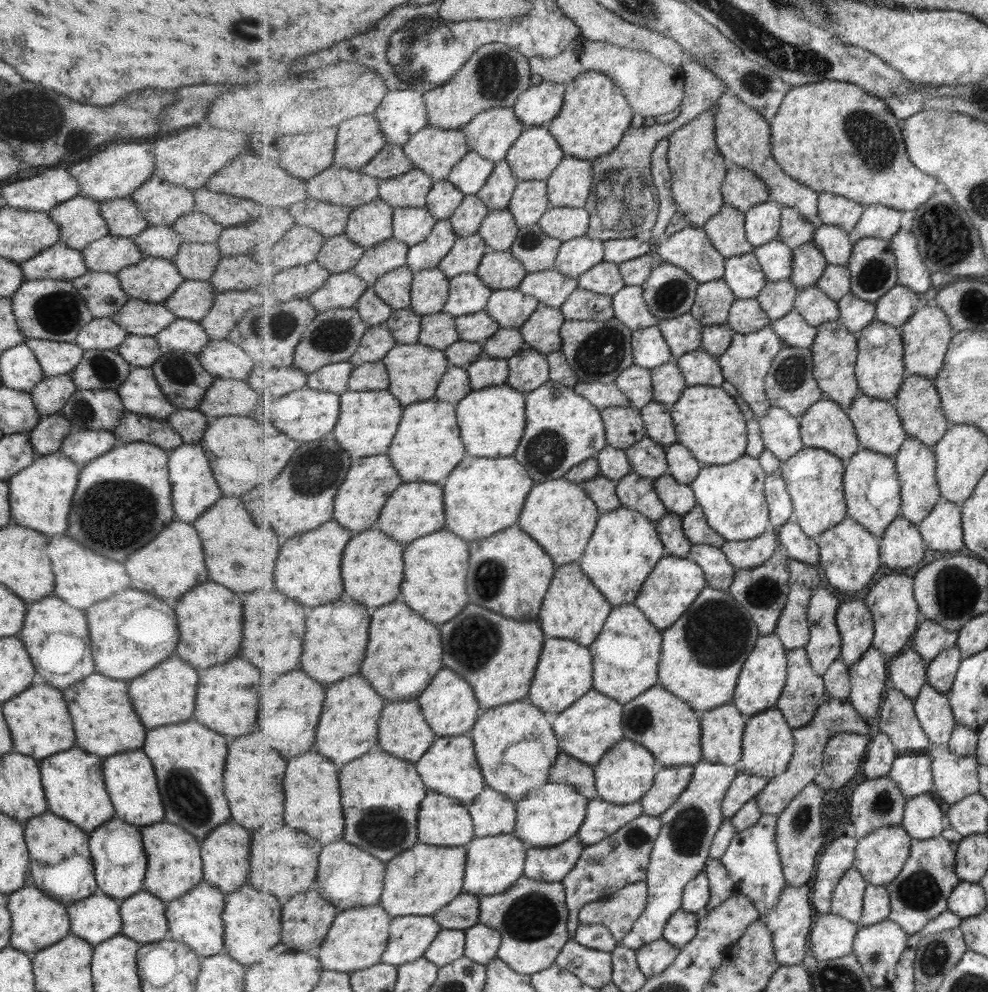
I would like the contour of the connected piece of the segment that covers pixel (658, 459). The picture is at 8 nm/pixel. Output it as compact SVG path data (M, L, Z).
M649 435L626 450L633 472L647 478L659 478L669 474L666 447Z

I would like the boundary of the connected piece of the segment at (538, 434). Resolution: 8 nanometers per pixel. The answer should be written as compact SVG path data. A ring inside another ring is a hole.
M549 380L545 385L525 395L527 424L522 441L513 456L526 466L531 478L537 483L565 478L574 466L597 457L608 445L602 411L583 395L577 394L574 388Z

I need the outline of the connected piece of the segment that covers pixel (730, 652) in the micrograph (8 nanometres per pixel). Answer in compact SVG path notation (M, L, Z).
M707 587L663 635L659 684L702 713L731 702L740 674L764 634L731 594Z

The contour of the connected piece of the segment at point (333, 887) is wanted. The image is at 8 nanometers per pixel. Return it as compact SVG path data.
M344 839L325 844L320 858L316 888L331 904L342 911L380 904L387 868L380 858Z

